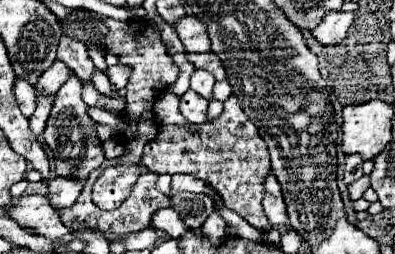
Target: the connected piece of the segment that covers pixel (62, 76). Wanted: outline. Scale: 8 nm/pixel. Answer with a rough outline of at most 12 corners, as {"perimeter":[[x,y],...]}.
{"perimeter":[[56,62],[38,78],[36,90],[56,94],[70,74],[64,62]]}

